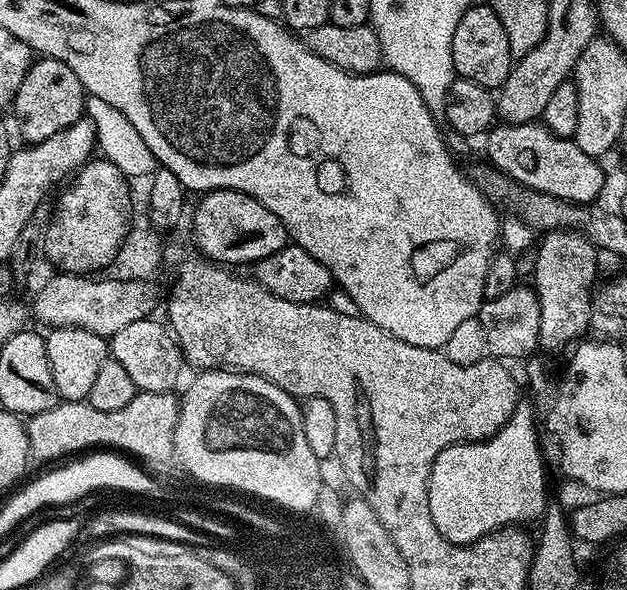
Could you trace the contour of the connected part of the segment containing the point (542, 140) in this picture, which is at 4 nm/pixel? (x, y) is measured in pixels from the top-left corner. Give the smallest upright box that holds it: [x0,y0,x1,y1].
[486,123,604,205]

